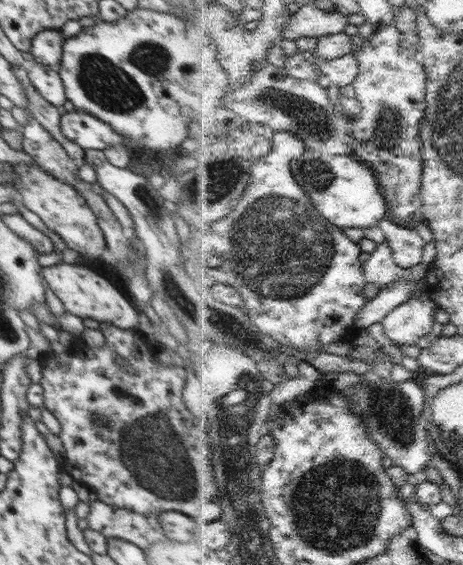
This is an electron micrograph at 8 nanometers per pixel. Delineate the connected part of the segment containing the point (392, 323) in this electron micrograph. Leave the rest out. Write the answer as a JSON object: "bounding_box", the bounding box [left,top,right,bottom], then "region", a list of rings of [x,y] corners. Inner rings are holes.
{"bounding_box":[384,291,440,344],"region":[[[425,291],[418,298],[411,298],[384,321],[388,337],[396,344],[417,344],[423,336],[433,333],[436,320],[433,313],[439,306],[440,303]]]}

